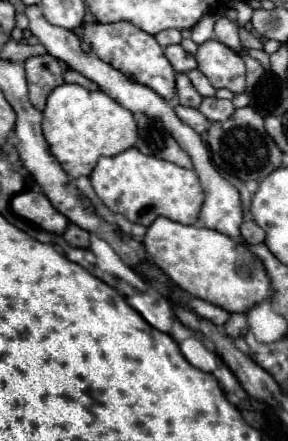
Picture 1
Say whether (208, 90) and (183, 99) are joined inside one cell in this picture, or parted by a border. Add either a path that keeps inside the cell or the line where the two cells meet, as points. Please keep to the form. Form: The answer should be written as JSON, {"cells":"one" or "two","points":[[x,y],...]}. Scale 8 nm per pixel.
{"cells":"two","points":[[187,73],[187,76],[190,78],[190,81],[192,82],[192,85],[196,88],[196,91],[200,93],[200,95],[202,95],[203,98]]}

